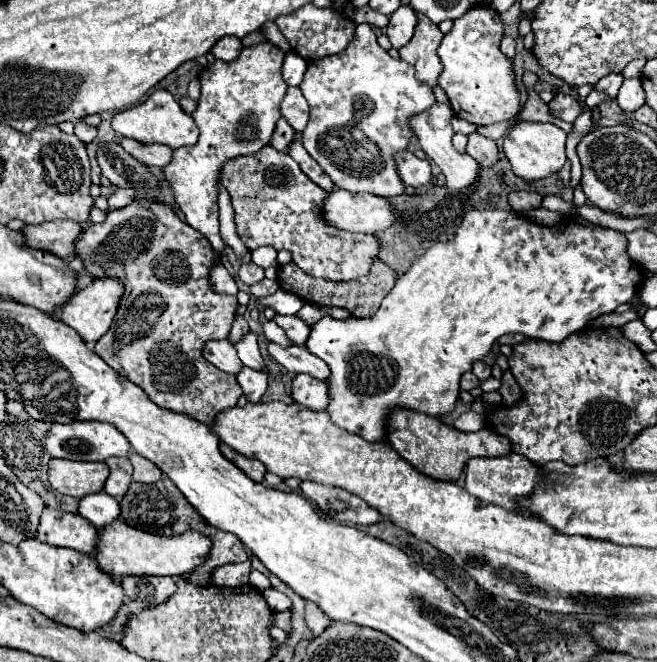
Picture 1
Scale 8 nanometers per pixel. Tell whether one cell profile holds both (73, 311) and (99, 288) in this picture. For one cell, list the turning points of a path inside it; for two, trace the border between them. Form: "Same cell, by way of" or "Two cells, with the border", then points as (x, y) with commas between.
Same cell, by way of (87, 301)

